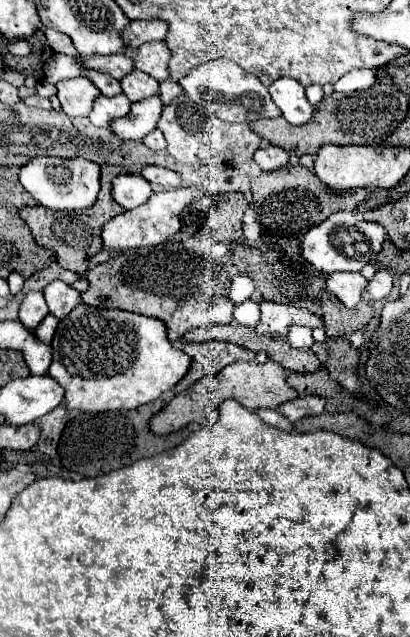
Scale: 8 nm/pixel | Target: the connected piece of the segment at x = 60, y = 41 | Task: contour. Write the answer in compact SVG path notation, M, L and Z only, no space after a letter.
M46 30L44 36L48 38L48 44L50 44L50 48L52 48L54 52L64 52L64 54L74 56L74 58L78 56L72 40L70 40L66 34L60 34L60 32L54 32L54 30Z

